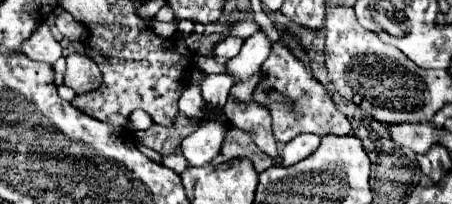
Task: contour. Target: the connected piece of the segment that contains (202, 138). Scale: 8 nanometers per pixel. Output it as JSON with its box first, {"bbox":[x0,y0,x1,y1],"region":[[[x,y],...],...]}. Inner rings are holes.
{"bbox":[182,112,226,166],"region":[[[216,112],[212,118],[204,120],[200,128],[182,140],[182,154],[192,166],[202,166],[212,162],[220,154],[220,144],[226,136],[226,116]]]}

